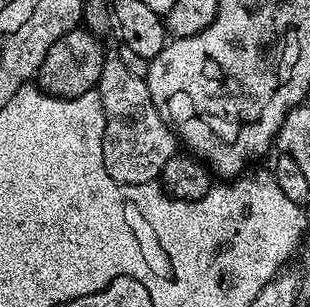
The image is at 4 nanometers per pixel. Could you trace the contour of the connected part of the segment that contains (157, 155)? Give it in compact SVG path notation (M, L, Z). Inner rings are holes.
M109 55L100 75L98 91L104 111L102 154L106 174L110 174L110 178L119 184L159 181L166 162L178 152L178 137L154 106L147 79L134 75L119 55Z

